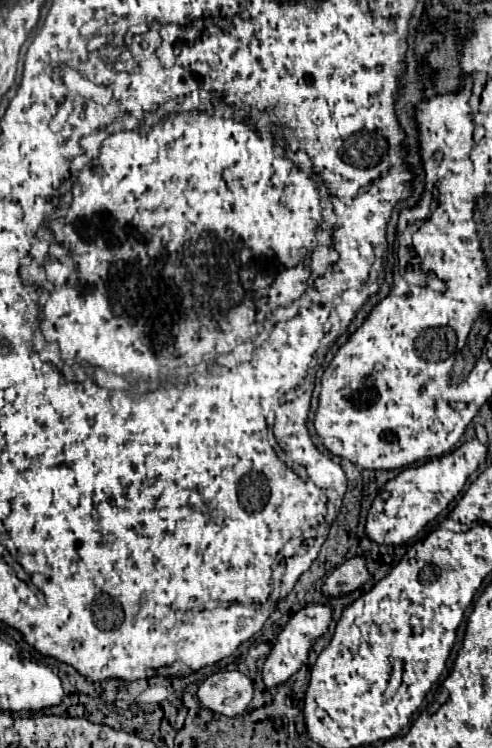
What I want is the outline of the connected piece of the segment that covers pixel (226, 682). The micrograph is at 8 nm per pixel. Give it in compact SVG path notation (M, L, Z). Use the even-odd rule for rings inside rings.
M240 671L214 673L198 689L198 699L204 707L228 717L242 715L250 705L252 695L252 683Z

